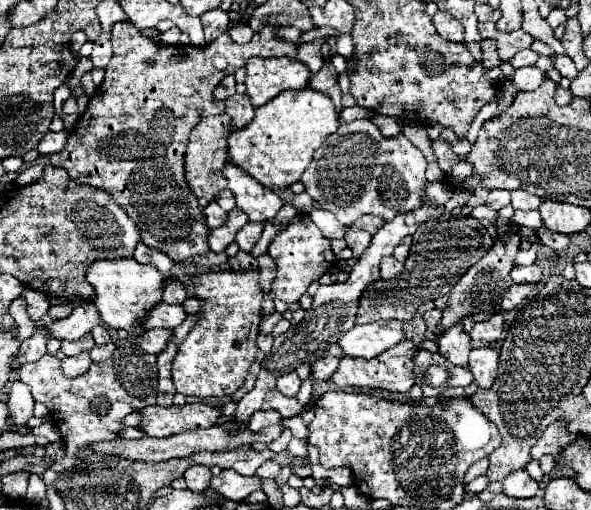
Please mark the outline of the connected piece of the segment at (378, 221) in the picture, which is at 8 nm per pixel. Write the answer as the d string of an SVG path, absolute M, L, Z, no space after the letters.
M362 215L352 227L354 227L354 229L364 229L364 231L368 231L370 235L376 235L376 231L380 229L380 225L384 225L384 219L382 219L382 217Z

